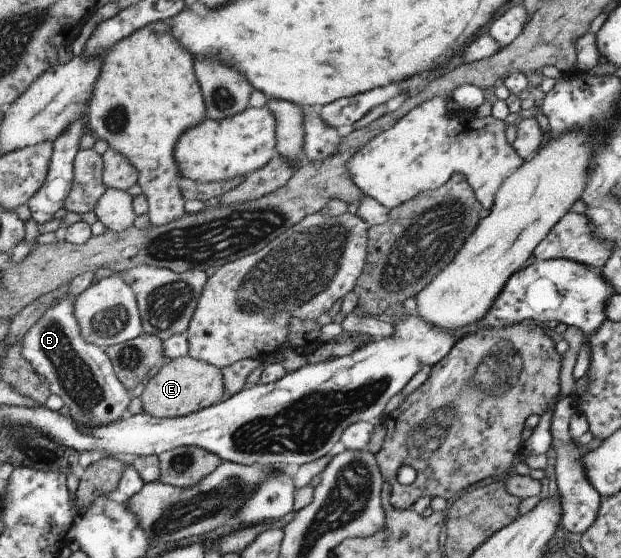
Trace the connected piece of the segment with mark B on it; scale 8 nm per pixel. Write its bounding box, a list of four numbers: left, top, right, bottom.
[20,300,132,425]

